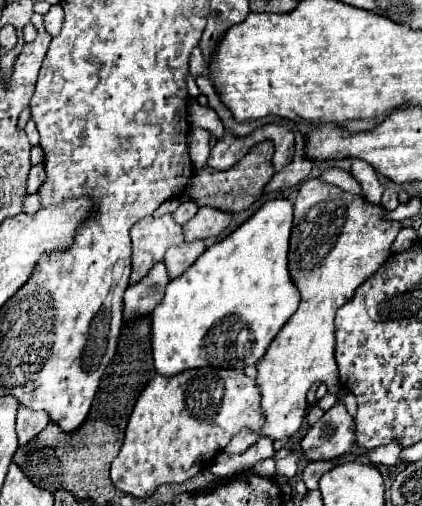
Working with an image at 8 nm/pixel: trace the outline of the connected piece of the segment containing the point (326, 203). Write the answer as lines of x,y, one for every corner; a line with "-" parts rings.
306,180
300,186
288,250
288,272
300,292
300,306
256,364
256,384
262,396
260,412
264,414
262,428
256,432
240,430
224,452
246,452
260,438
280,440
294,436
304,422
306,394
314,382
324,382
332,394
340,392
334,360
334,316
354,296
354,290
390,256
390,246
402,226
384,220
382,212
382,206
372,206
362,196
352,196
322,180

